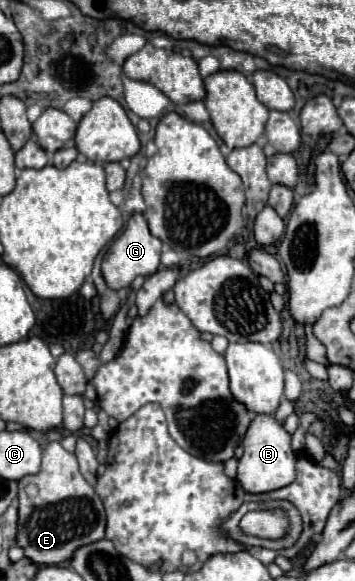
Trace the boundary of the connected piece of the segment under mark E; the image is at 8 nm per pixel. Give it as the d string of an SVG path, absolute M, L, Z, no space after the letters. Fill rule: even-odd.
M51 442L43 452L43 466L35 476L19 480L19 522L17 522L17 546L23 548L25 558L33 564L61 564L73 558L73 552L81 546L97 542L105 536L105 510L95 488L85 482L79 472L77 458L69 454L59 442ZM35 484L37 496L27 496L25 486Z

